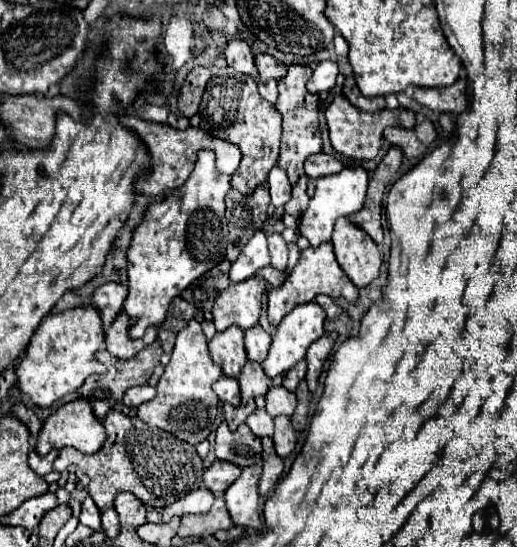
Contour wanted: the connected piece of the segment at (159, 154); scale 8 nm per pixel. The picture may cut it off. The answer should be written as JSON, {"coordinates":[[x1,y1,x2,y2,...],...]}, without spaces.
{"coordinates":[[121,114,119,118,119,124,125,126,129,132,135,132,135,136,139,140,143,140,145,144,145,150,151,154,149,156,149,172,139,178,135,182,135,192,137,194,145,194,145,196,157,196,157,194,163,194,163,192,169,192,169,190,175,190,179,188,185,178,191,174,193,170,193,164,197,160,197,152,199,150,213,150,217,154,217,170,223,172,223,174,233,174,235,168,239,166,239,160,241,160,241,152,235,144,231,142,225,142,225,140,219,140,211,134,207,134,205,130,199,130,199,128,185,128,185,130,175,130,167,124,159,124,159,122,149,122,149,120,141,120,141,118,135,118,135,116,127,116,127,114]]}

